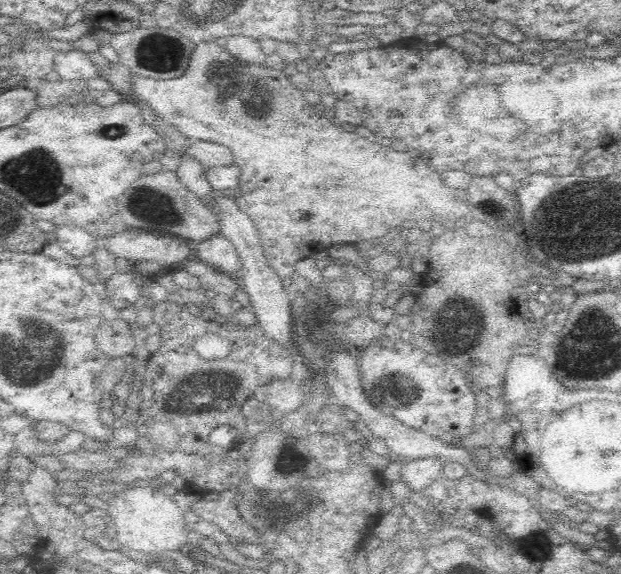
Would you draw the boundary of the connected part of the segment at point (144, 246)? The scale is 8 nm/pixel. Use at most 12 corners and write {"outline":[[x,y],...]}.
{"outline":[[135,230],[94,234],[95,249],[115,259],[159,260],[177,268],[193,246]]}

